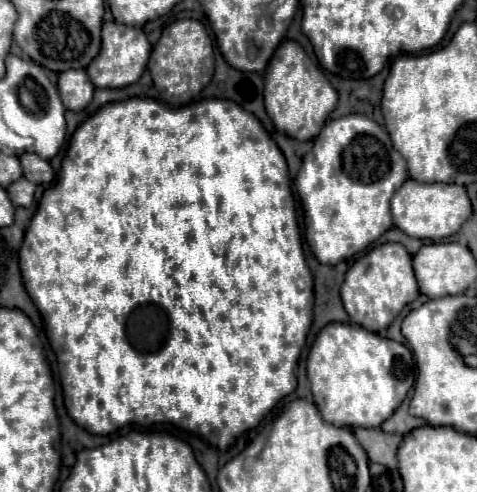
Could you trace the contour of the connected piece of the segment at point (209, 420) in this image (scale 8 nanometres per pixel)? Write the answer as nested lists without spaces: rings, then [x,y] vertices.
[[[133,97],[133,99],[127,99],[127,101],[117,101],[117,103],[109,103],[109,105],[101,107],[95,115],[91,115],[73,133],[67,155],[65,155],[63,165],[61,165],[61,175],[59,175],[57,183],[43,193],[39,209],[37,209],[35,217],[31,219],[27,231],[25,231],[25,239],[23,239],[23,245],[19,249],[19,267],[21,267],[21,275],[25,279],[25,289],[27,289],[29,297],[33,299],[33,303],[37,305],[37,309],[39,309],[43,321],[45,321],[47,339],[49,339],[49,343],[51,343],[51,347],[53,347],[53,351],[57,355],[65,407],[67,407],[69,415],[73,417],[73,421],[79,427],[87,429],[89,433],[109,435],[109,433],[115,433],[117,429],[121,429],[123,425],[129,425],[129,423],[141,425],[141,427],[155,425],[155,423],[171,423],[171,425],[177,425],[177,427],[181,427],[185,431],[195,433],[197,437],[205,439],[207,443],[211,443],[219,451],[227,451],[241,433],[257,427],[261,423],[261,419],[277,405],[277,401],[283,399],[285,395],[289,395],[291,391],[295,391],[295,387],[297,387],[295,367],[297,367],[299,353],[301,353],[303,345],[305,345],[305,337],[309,333],[311,319],[313,319],[313,275],[311,275],[311,271],[309,271],[309,267],[305,263],[303,249],[301,249],[301,235],[299,235],[299,225],[297,225],[297,215],[295,215],[295,199],[293,199],[293,193],[291,193],[291,187],[289,187],[285,157],[283,157],[281,149],[277,147],[277,143],[267,135],[267,131],[259,123],[259,119],[253,113],[239,107],[235,101],[205,99],[205,101],[197,101],[197,103],[191,103],[191,105],[181,107],[181,109],[171,109],[171,107],[163,105],[163,103],[157,103],[155,99]]]

